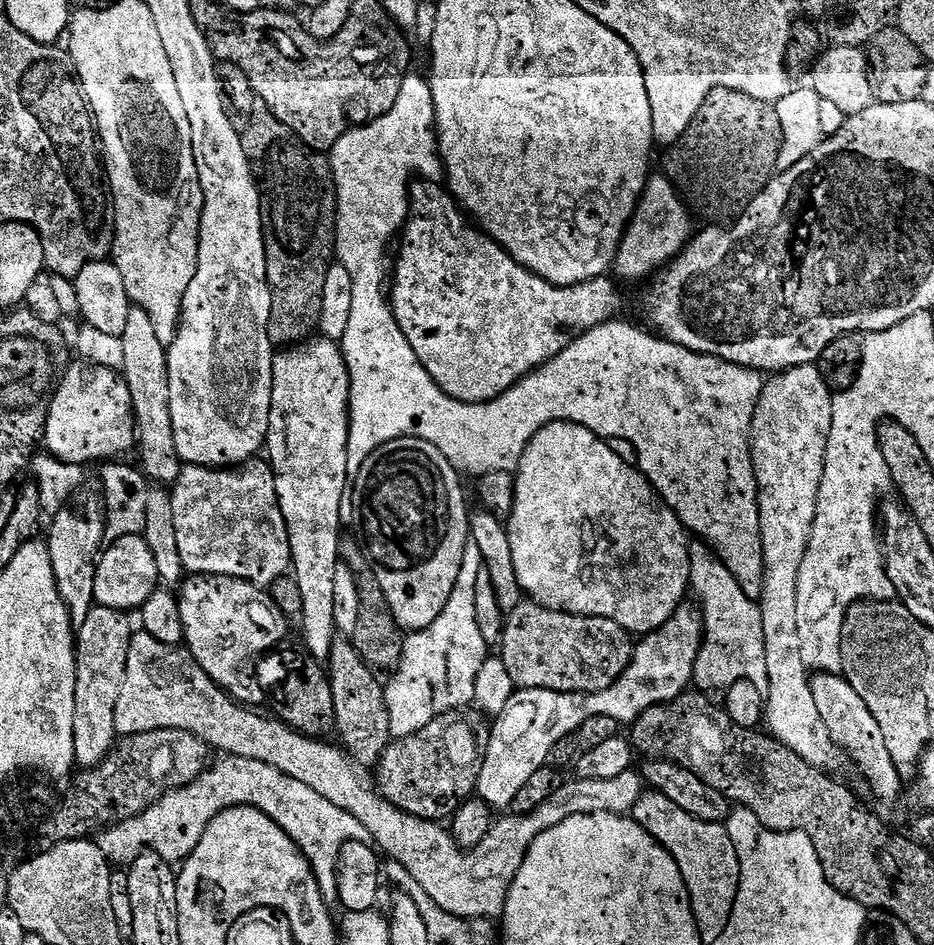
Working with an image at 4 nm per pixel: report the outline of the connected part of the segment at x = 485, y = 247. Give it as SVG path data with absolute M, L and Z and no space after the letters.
M416 178L410 185L410 211L408 219L402 229L405 244L400 248L400 257L396 260L396 277L390 280L390 303L392 313L410 346L414 346L414 354L418 362L430 374L430 378L437 384L451 400L460 400L464 404L484 404L487 400L498 398L506 390L514 387L523 376L529 376L535 368L540 368L546 362L553 360L570 342L574 342L584 332L589 332L599 324L607 324L609 320L617 319L620 312L620 292L608 281L607 275L597 276L594 280L587 280L574 286L558 286L546 282L546 278L538 278L526 266L514 262L510 254L498 242L491 240L482 229L480 229L465 213L459 204L456 203L455 196L448 191L443 183L435 180L425 180Z

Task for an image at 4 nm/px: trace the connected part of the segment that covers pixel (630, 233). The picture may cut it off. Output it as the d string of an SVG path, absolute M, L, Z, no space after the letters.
M652 174L648 185L636 204L632 220L624 230L624 239L616 251L614 272L624 280L640 280L643 276L651 277L657 270L665 267L669 260L688 245L694 235L693 217L676 187L663 174Z

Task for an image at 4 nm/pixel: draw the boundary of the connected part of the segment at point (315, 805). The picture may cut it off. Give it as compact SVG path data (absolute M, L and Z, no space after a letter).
M227 754L221 755L219 759L217 764L216 761L209 763L197 780L166 793L161 800L154 802L154 806L150 806L144 812L129 820L121 820L119 824L105 827L99 833L101 836L98 836L98 843L104 855L117 865L119 865L118 863L127 865L135 860L141 852L151 850L169 862L183 862L198 846L208 823L218 814L222 814L222 810L250 806L262 810L262 814L269 816L300 847L300 851L303 852L312 868L312 873L316 875L316 885L324 895L325 901L335 901L337 899L336 867L338 866L339 850L351 840L367 841L369 835L366 826L362 826L362 822L358 822L358 818L354 818L346 810L338 810L338 806L334 806L334 802L326 802L326 798L322 798L322 794L318 794L318 790L310 790L310 786L298 782L298 778L290 778L286 774L282 774L282 770L274 770L274 766L266 766L266 762L254 762L254 758L238 758Z

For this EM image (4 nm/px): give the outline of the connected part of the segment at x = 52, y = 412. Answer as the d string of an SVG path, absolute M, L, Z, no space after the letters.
M89 362L69 363L67 372L63 373L52 396L52 405L48 411L48 421L44 423L43 443L48 444L47 451L68 464L83 466L91 460L107 461L120 458L123 452L133 451L136 444L136 418L132 415L132 399L123 375L106 369L100 364Z

